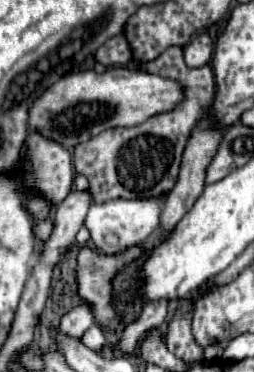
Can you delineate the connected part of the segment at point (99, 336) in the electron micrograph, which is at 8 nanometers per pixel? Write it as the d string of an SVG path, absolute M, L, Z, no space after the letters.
M94 323L86 333L84 333L84 337L80 337L82 339L82 343L88 347L88 349L94 349L94 351L98 351L98 349L102 349L102 345L104 345L104 333L102 333L102 329Z

